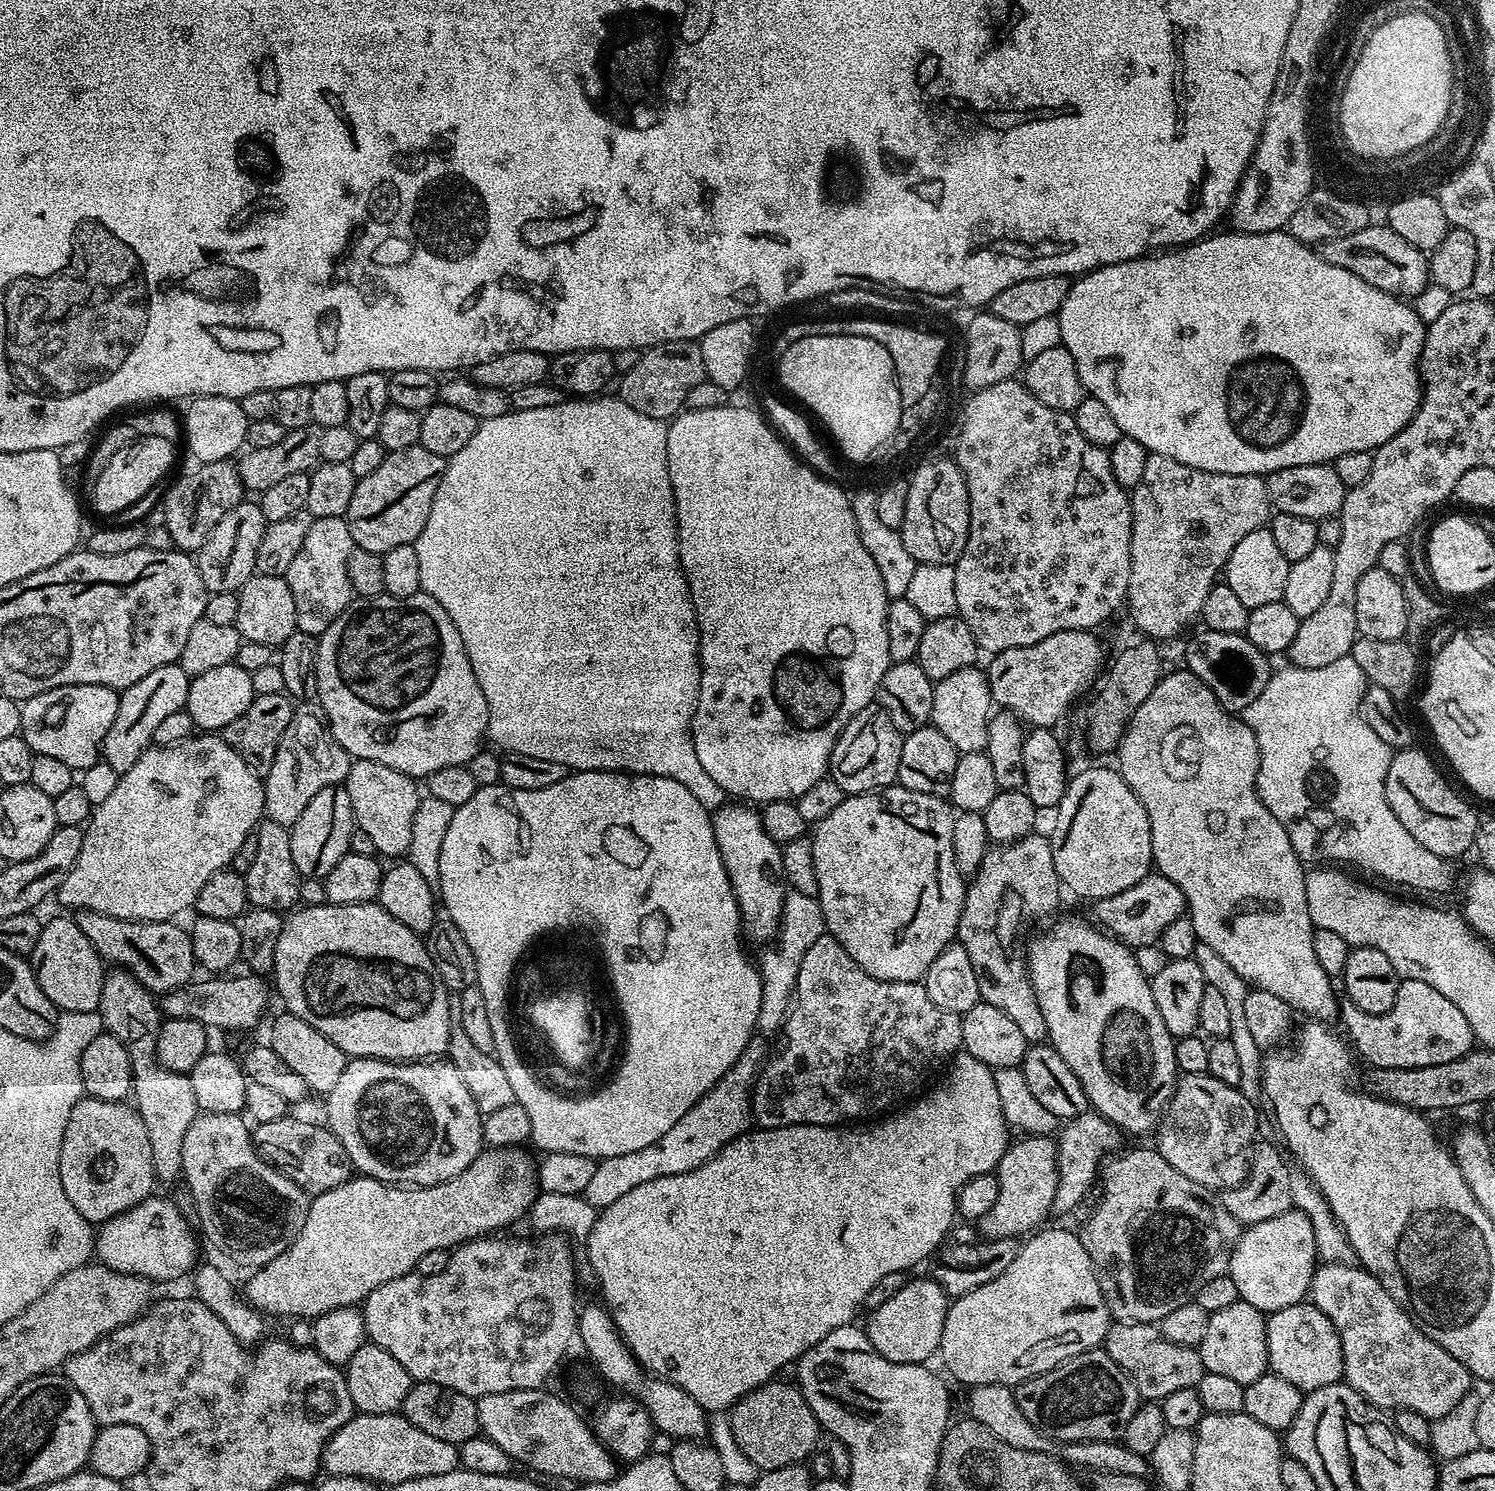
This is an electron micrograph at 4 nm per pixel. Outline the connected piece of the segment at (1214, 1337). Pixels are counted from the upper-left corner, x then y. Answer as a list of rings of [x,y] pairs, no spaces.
[[[1242,1299],[1217,1312],[1209,1312],[1206,1334],[1198,1345],[1205,1372],[1223,1374],[1224,1377],[1245,1386],[1265,1376],[1269,1371],[1266,1350],[1267,1325],[1265,1313],[1259,1312],[1254,1306],[1250,1306],[1250,1302]]]

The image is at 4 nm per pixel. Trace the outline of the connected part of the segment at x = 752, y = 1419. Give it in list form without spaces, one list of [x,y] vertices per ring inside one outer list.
[[[769,1382],[747,1392],[730,1409],[734,1439],[742,1453],[754,1462],[754,1466],[773,1472],[791,1464],[807,1461],[817,1451],[816,1444],[822,1437],[820,1424],[814,1418],[806,1398],[799,1387]]]

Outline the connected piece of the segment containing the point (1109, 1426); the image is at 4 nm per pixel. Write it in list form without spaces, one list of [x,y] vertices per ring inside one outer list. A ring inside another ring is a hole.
[[[1103,1347],[1091,1348],[1089,1352],[1071,1356],[1049,1372],[1023,1380],[1015,1385],[1014,1391],[1018,1410],[1026,1414],[1026,1419],[1034,1422],[1034,1426],[1045,1432],[1050,1439],[1062,1444],[1075,1440],[1119,1441],[1123,1437],[1126,1422],[1134,1418],[1142,1403],[1142,1398],[1136,1393],[1136,1387],[1130,1382],[1128,1375],[1117,1366],[1114,1358],[1110,1358],[1110,1354]]]

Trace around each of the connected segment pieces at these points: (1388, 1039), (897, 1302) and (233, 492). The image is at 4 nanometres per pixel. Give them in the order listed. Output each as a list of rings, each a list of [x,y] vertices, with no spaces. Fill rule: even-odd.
[[[1401,979],[1398,998],[1394,998],[1394,1006],[1390,1006],[1386,1014],[1366,1014],[1366,1010],[1358,1010],[1354,1002],[1341,999],[1338,1020],[1344,1023],[1343,1031],[1355,1055],[1359,1059],[1361,1056],[1373,1069],[1438,1066],[1462,1058],[1476,1044],[1476,1036],[1462,1010],[1458,1010],[1450,998],[1438,994],[1434,986],[1426,986],[1421,980]]]
[[[930,1278],[924,1280],[909,1279],[894,1294],[894,1298],[882,1302],[871,1313],[866,1323],[866,1331],[874,1350],[882,1354],[890,1362],[899,1364],[924,1364],[940,1351],[942,1342],[942,1326],[946,1326],[946,1314],[950,1297],[947,1292]]]
[[[227,460],[200,464],[196,470],[180,477],[162,498],[160,515],[162,523],[174,539],[177,551],[194,554],[205,544],[211,530],[234,506],[240,504],[246,492],[239,469]]]

